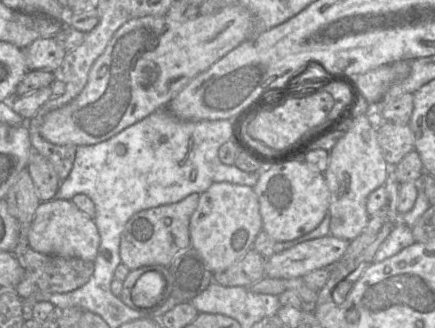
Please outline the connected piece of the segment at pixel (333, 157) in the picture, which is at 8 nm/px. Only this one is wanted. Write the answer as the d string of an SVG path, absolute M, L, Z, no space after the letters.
M366 114L360 115L350 124L346 134L339 140L329 153L329 163L324 176L330 191L328 213L331 216L330 234L351 242L367 227L370 216L366 210L369 195L384 185L389 173L389 164L386 162L378 143L377 130L371 125Z

